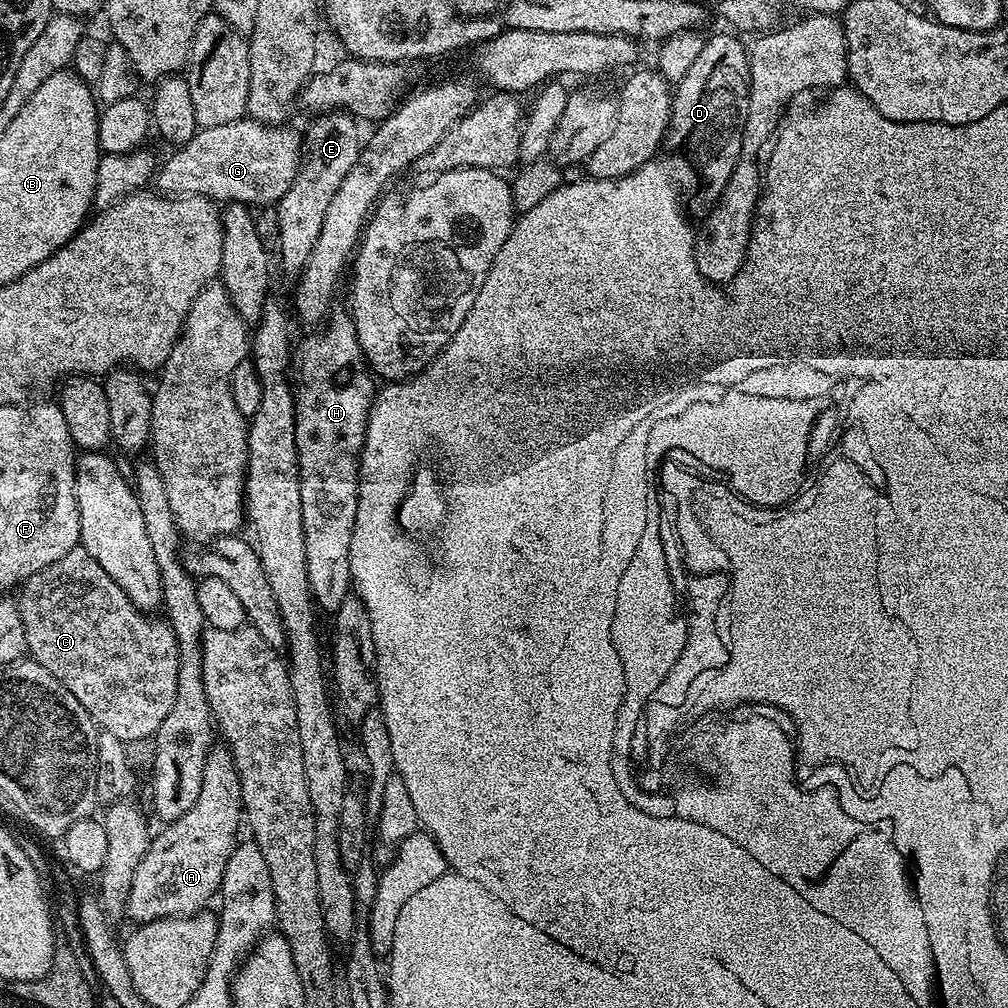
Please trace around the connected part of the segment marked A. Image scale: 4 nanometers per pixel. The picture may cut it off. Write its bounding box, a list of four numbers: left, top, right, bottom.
[126,746,241,925]

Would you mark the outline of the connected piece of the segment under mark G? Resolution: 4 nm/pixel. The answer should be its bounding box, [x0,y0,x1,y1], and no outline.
[154,118,302,206]

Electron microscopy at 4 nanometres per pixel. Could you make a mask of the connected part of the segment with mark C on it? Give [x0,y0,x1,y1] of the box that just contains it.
[18,546,178,742]

